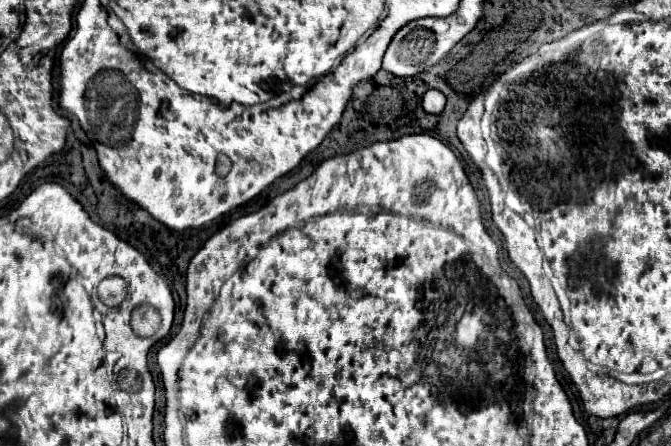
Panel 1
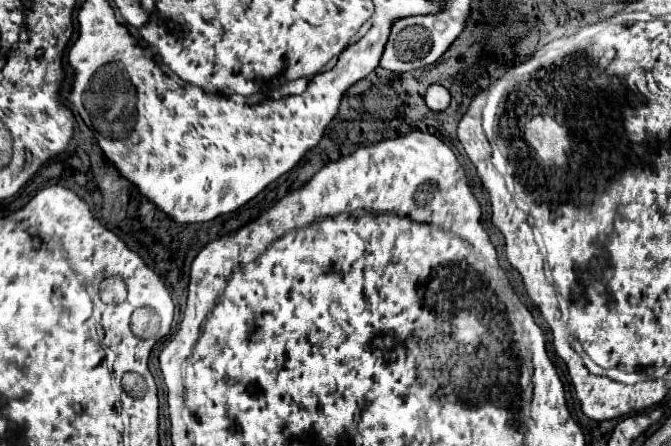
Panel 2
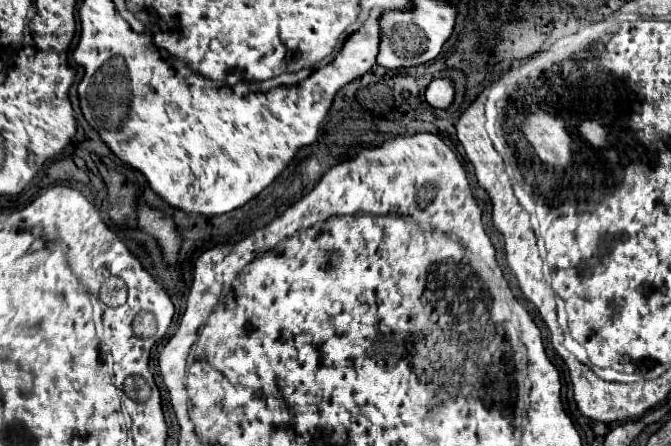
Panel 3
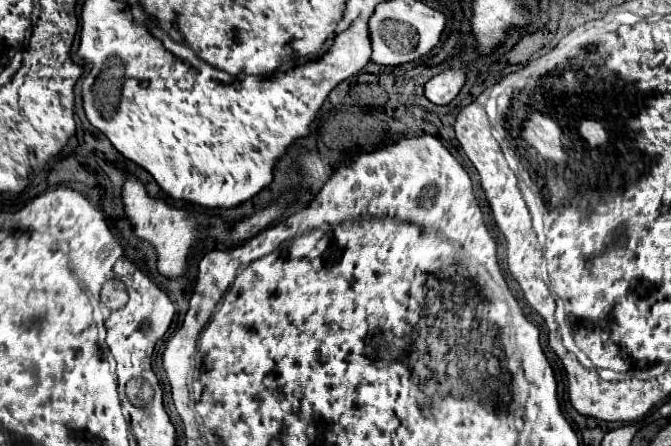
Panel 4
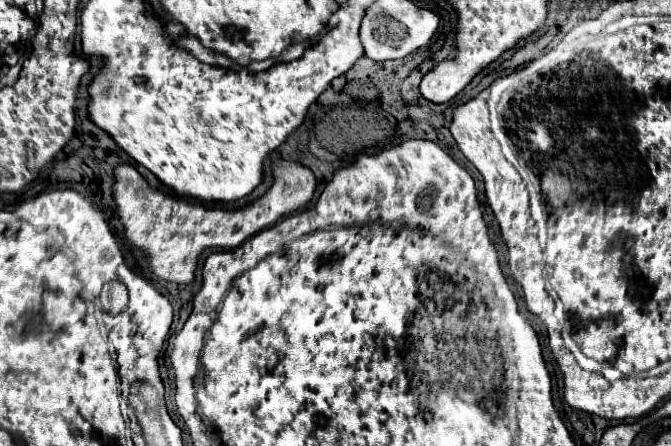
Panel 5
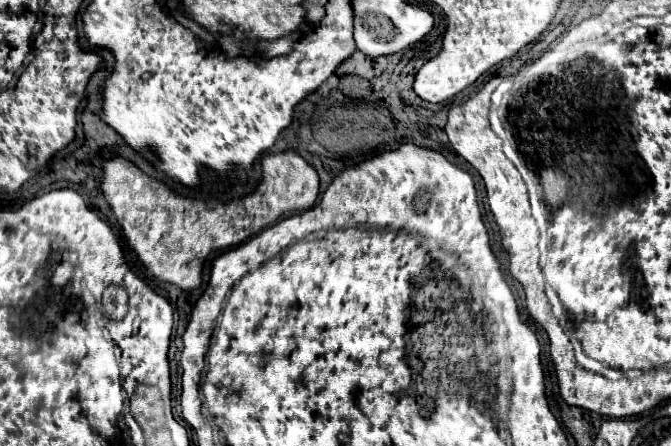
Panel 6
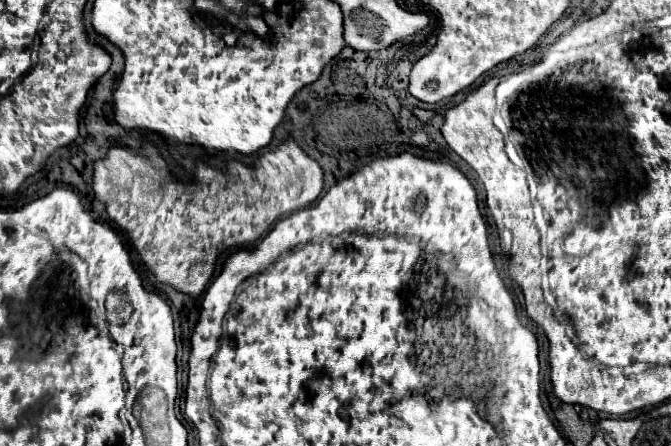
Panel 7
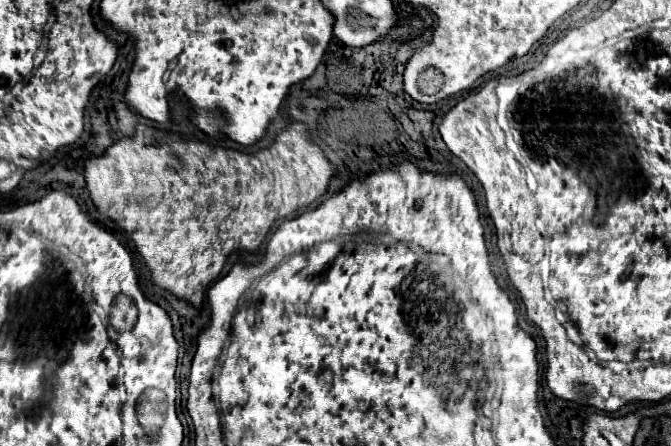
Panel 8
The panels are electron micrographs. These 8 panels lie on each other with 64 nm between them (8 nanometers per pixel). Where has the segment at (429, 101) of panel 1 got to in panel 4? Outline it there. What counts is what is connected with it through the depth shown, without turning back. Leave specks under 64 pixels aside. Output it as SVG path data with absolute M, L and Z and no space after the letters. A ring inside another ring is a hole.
M442 70L424 86L424 94L432 104L450 104L466 82L466 70Z

